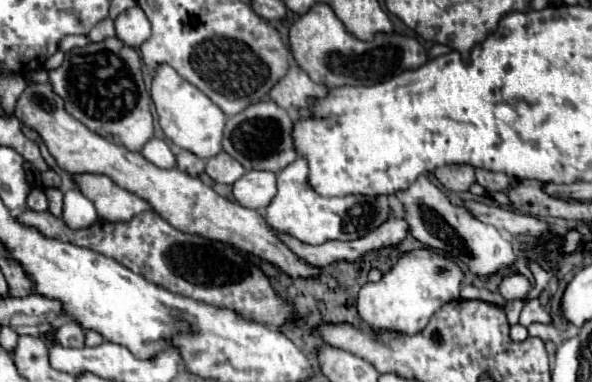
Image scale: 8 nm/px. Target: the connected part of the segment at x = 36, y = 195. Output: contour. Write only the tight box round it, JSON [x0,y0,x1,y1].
[27,189,49,211]

